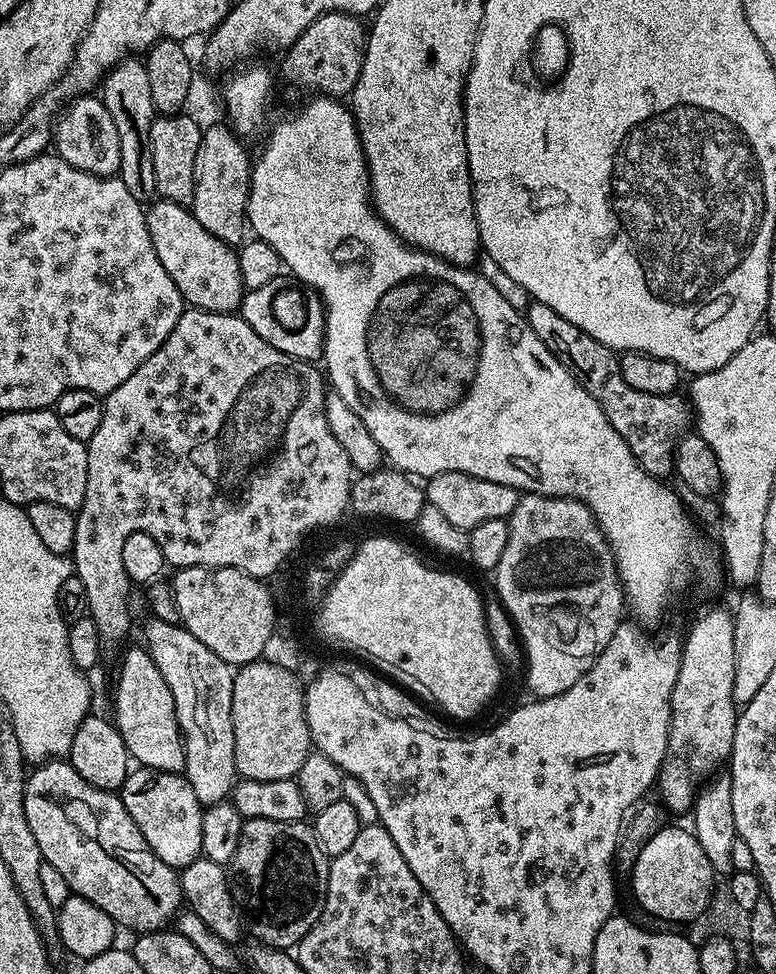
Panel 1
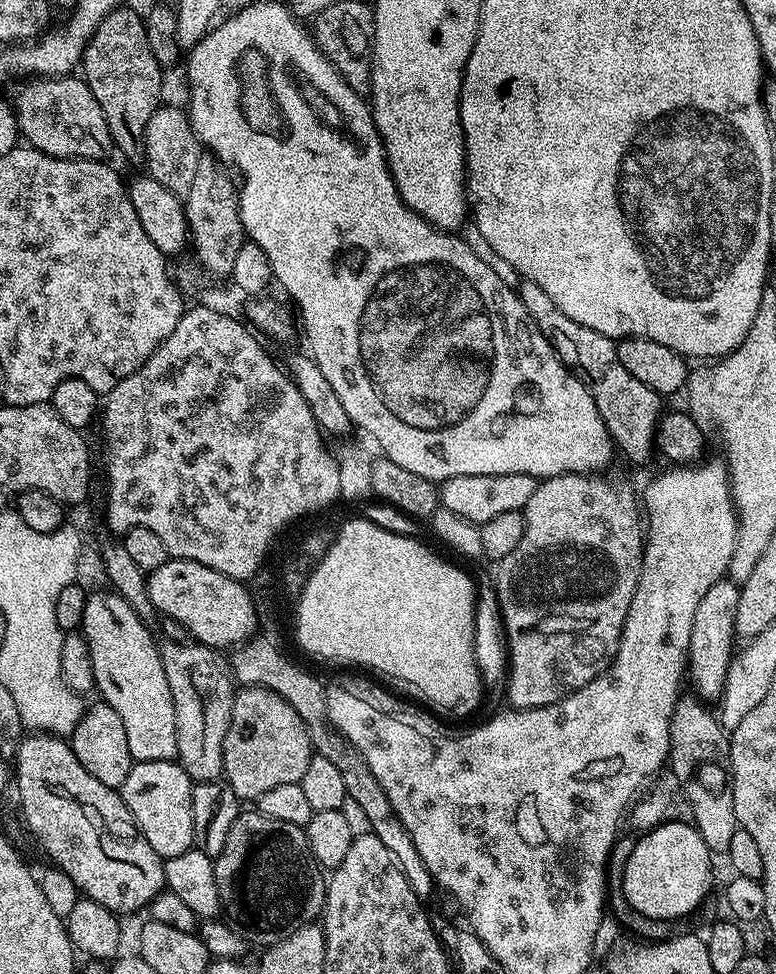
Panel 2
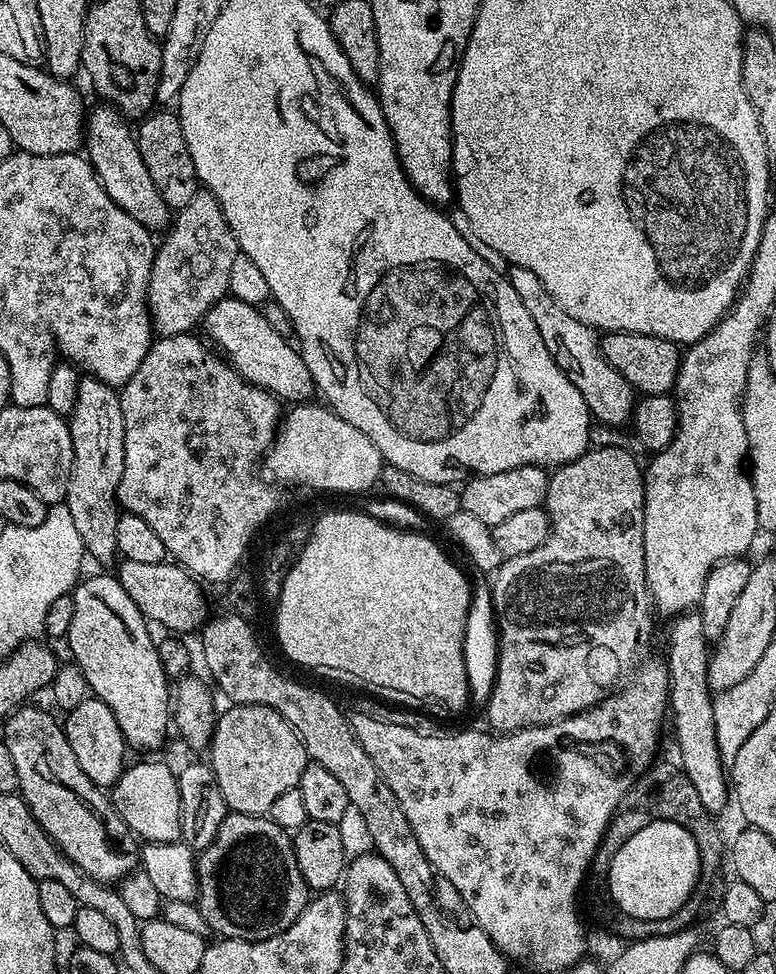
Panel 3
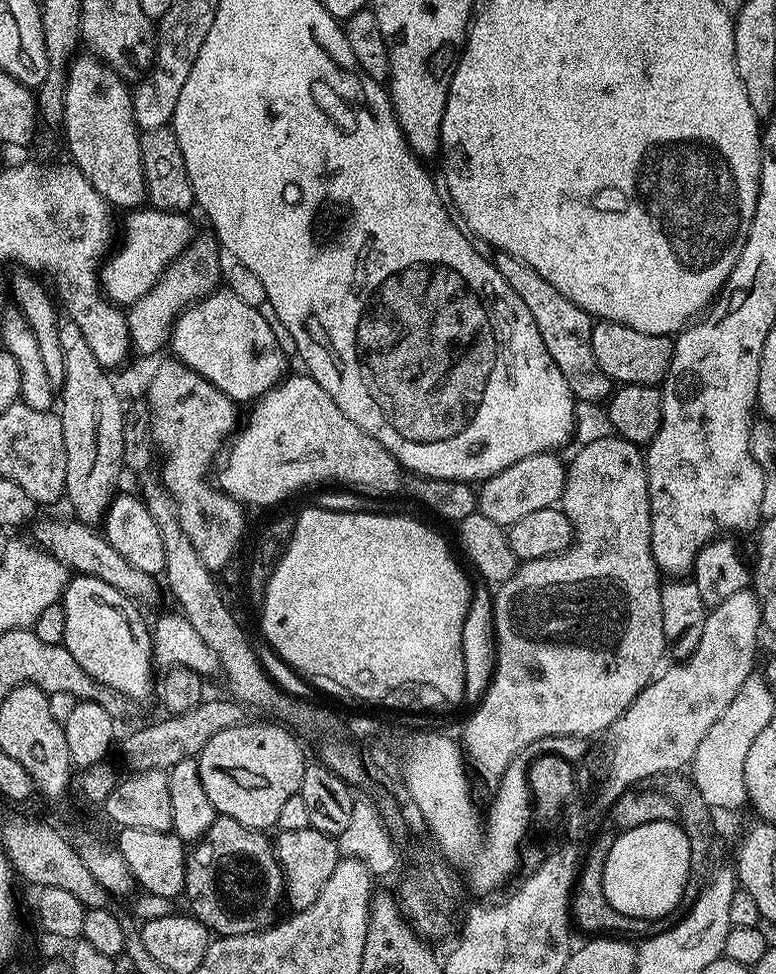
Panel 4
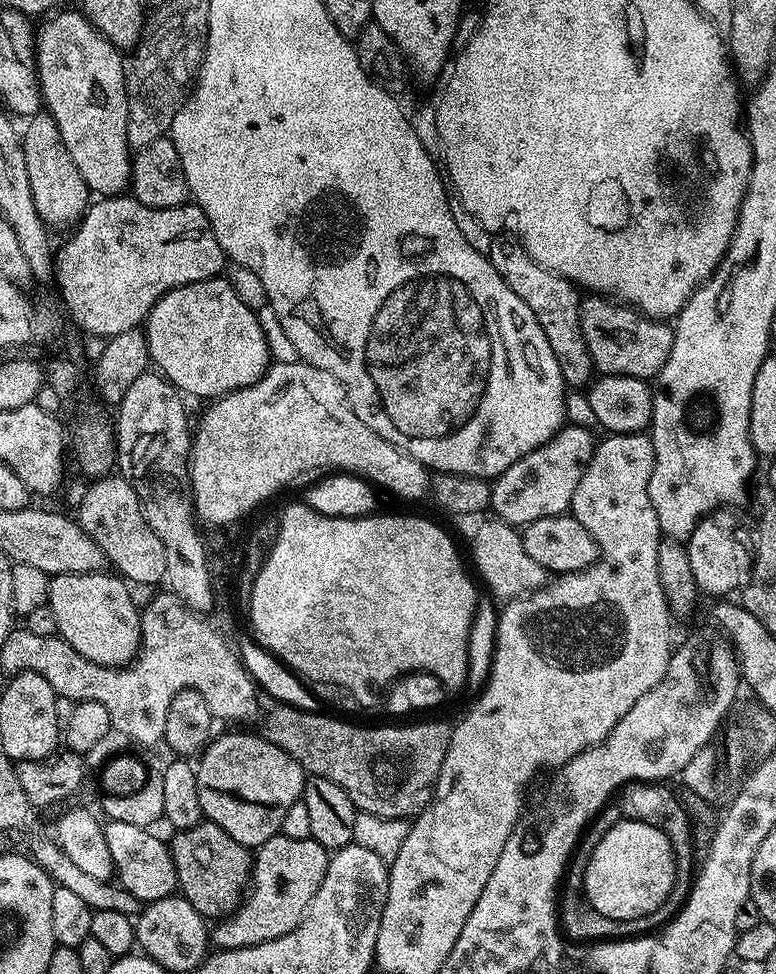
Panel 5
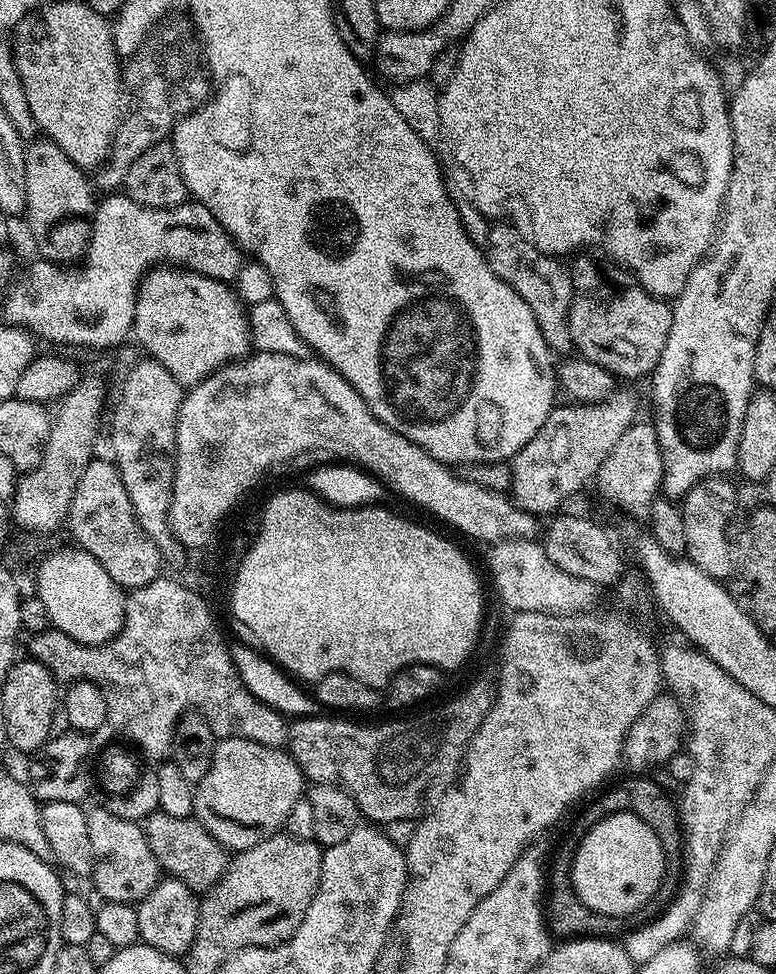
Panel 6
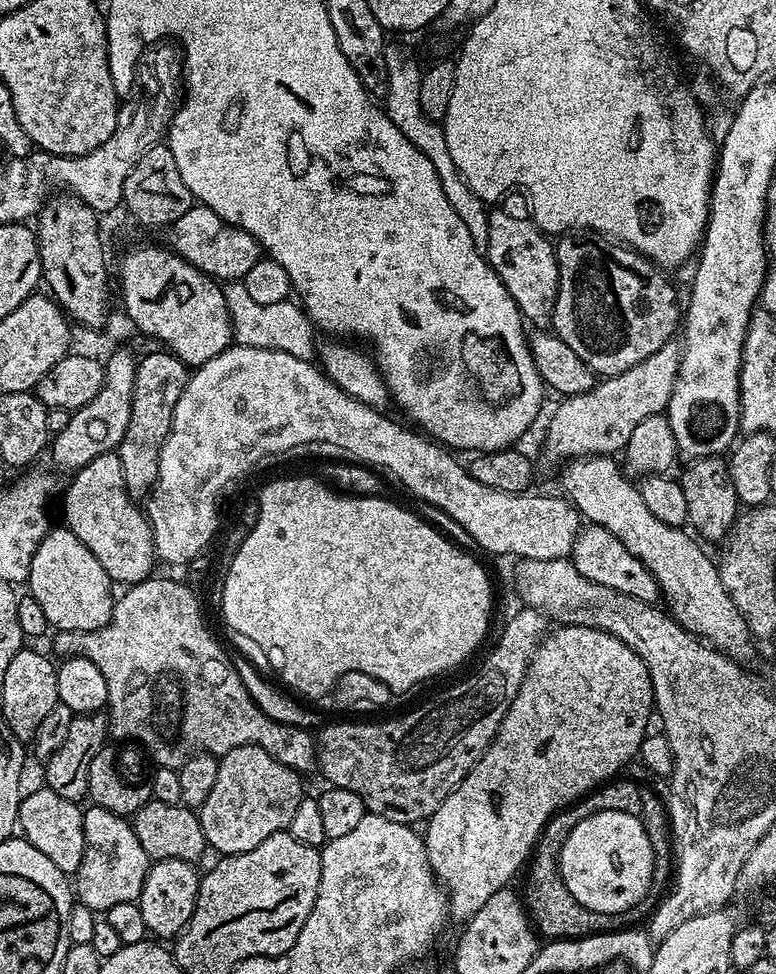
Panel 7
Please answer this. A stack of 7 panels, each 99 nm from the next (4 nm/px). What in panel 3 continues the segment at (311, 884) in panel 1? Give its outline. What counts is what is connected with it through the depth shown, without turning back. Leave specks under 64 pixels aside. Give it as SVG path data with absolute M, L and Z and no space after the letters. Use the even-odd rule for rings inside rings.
M229 811L228 817L222 822L222 826L218 826L218 834L214 834L214 842L210 842L210 846L206 846L204 851L197 855L196 881L198 882L198 890L194 903L199 908L202 918L206 918L209 929L213 933L217 932L215 934L217 937L230 940L265 940L282 934L282 930L289 928L298 918L298 914L302 914L302 910L308 905L310 899L308 884L302 878L302 870L298 870L298 858L294 854L292 836L285 828L268 819L267 815L251 816L250 814Z

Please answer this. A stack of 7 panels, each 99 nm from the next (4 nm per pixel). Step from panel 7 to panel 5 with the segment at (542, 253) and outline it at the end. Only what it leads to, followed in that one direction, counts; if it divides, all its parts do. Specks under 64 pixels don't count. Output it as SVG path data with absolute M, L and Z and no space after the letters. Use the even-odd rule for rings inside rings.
M493 238L487 250L488 261L498 270L502 282L534 310L534 318L542 326L542 334L546 334L546 342L550 342L550 350L554 350L554 358L558 358L558 370L562 370L562 378L569 389L580 388L592 383L594 379L594 365L592 355L586 346L586 338L582 334L580 325L581 293L572 281L546 270L534 258L530 258L523 244L512 240Z

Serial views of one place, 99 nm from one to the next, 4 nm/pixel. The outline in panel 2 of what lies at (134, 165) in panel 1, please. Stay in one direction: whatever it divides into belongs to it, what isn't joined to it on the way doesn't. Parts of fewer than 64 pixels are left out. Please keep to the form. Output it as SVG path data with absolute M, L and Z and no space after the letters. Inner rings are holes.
M127 6L114 9L88 39L83 68L82 78L90 86L94 98L98 98L98 106L102 106L113 145L130 163L143 165L146 122L150 122L150 114L161 107L160 91L164 88L164 80L160 77L161 64L147 45L141 13Z

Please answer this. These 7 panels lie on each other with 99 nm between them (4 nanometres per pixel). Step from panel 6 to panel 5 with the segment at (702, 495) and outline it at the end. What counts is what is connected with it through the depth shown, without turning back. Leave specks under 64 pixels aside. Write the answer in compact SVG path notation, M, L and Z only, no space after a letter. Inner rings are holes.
M717 510L701 516L686 542L690 574L694 574L697 593L728 598L750 575L750 552L736 541L736 516L732 510Z

